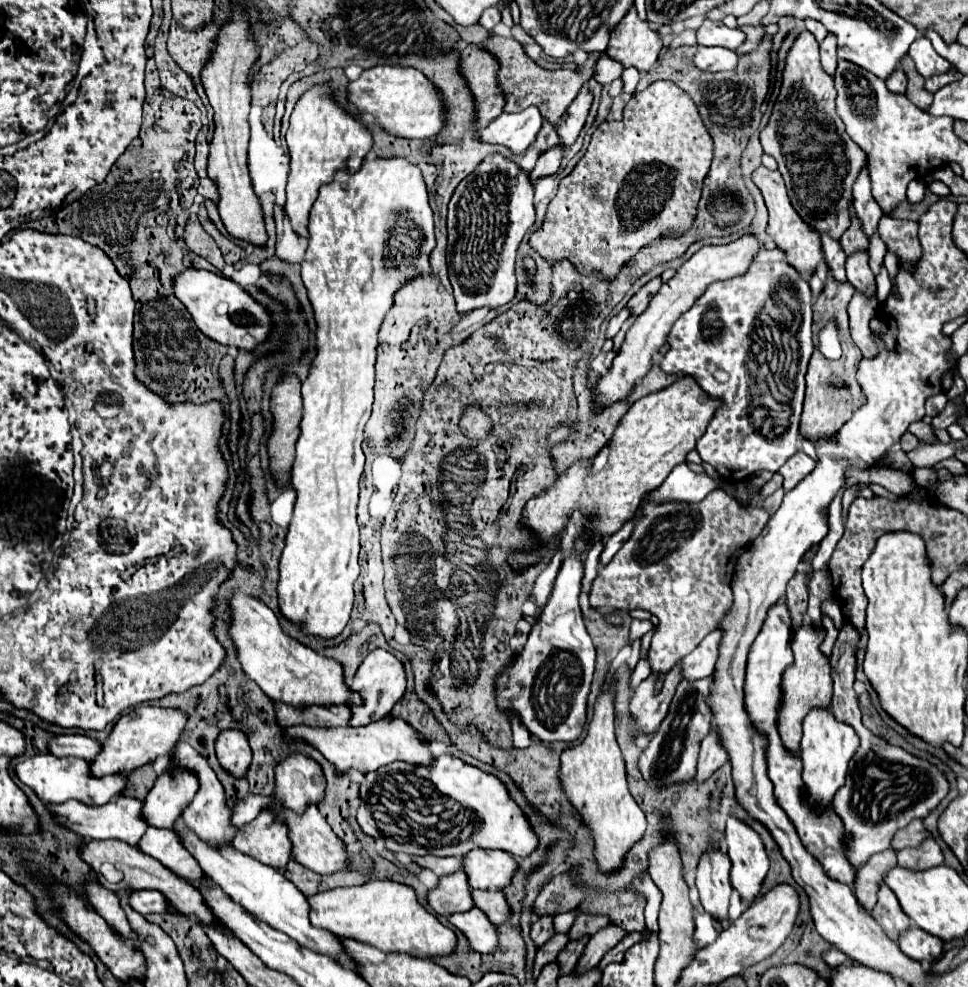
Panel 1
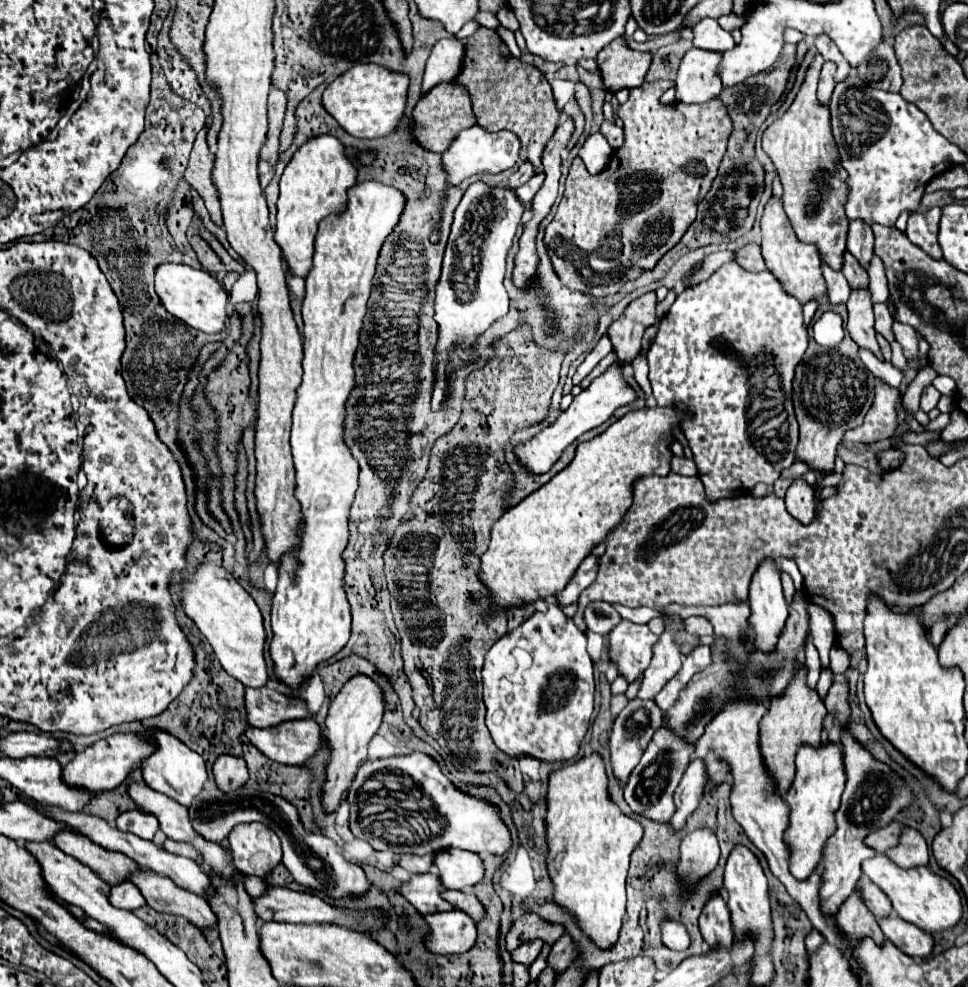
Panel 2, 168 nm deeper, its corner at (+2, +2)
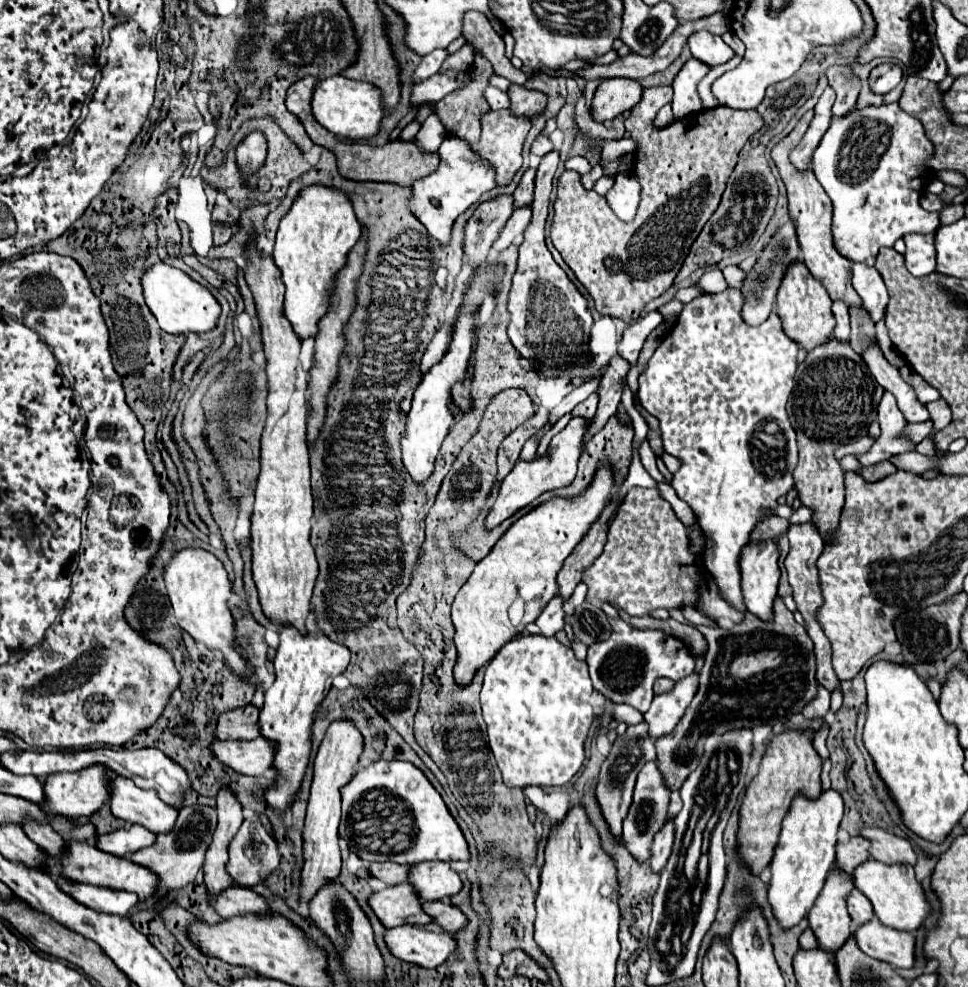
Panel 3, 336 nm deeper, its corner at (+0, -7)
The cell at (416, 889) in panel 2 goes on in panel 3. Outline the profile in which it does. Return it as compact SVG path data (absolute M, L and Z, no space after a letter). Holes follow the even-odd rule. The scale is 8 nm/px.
M408 882L374 892L368 902L386 928L432 922L432 916L424 914L422 902L416 898L416 890L412 890Z

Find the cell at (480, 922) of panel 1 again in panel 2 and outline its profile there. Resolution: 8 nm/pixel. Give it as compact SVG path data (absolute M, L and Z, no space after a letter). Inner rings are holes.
M458 909L424 915L424 921L428 927L424 935L424 947L430 953L436 955L466 953L466 949L474 945L476 923L470 921L466 913L458 913Z

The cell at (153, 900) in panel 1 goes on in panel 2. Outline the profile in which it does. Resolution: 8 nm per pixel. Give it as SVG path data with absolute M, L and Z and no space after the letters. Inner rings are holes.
M130 881L112 885L112 887L110 887L108 901L110 901L114 907L126 909L126 911L134 911L134 909L146 905L146 901L142 901L142 895L138 893L138 889L134 889L134 885L130 885Z

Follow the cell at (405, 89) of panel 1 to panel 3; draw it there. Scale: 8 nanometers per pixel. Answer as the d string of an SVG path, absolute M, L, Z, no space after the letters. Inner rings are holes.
M332 76L316 86L312 96L312 114L314 118L332 134L348 140L370 140L378 136L380 122L384 118L384 104L380 90L368 82L350 80L344 76Z

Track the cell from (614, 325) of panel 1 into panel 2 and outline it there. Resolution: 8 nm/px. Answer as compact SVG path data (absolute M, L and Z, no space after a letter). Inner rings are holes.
M606 335L596 343L596 347L590 351L590 355L584 359L584 363L576 369L576 373L574 373L574 377L572 377L572 381L574 381L574 385L580 385L580 381L606 357L610 353L610 341L606 341Z

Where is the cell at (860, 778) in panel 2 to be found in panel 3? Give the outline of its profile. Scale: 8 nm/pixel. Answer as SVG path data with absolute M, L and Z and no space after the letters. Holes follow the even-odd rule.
M834 864L826 878L824 890L820 892L820 898L816 898L808 914L810 928L814 930L820 948L838 950L850 936L852 928L846 898L854 888L856 884L852 882L852 876L844 870L838 870Z

